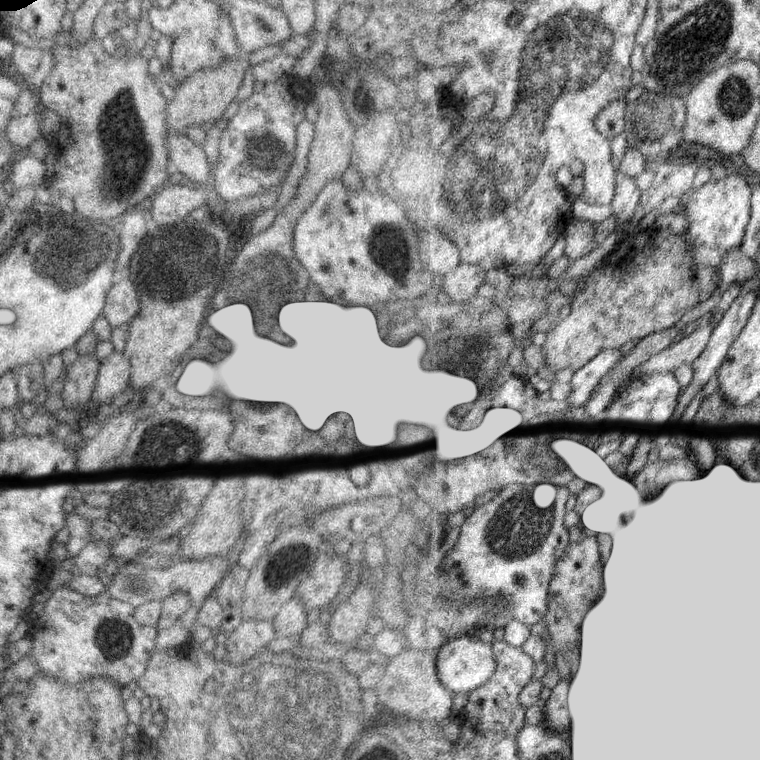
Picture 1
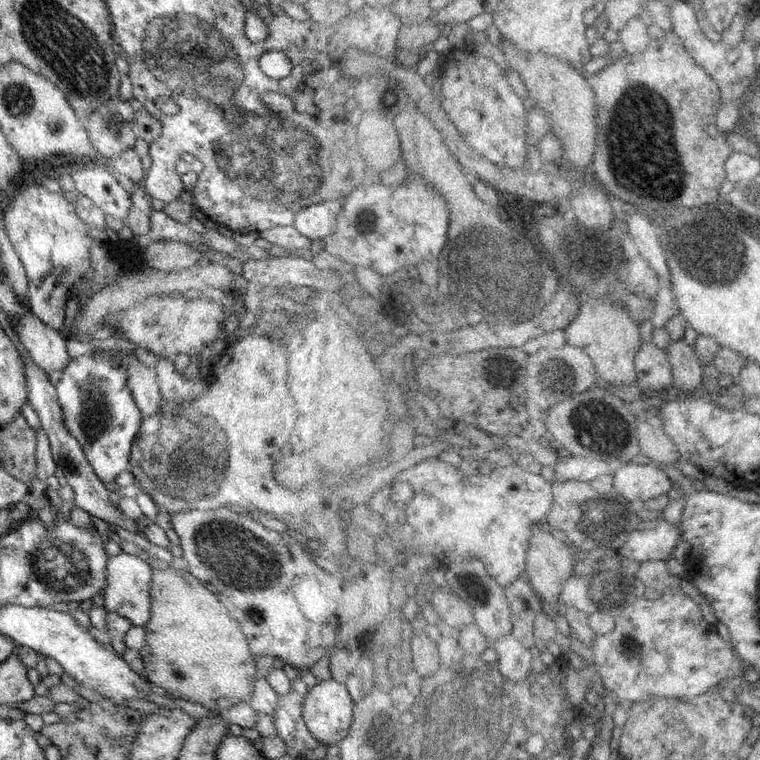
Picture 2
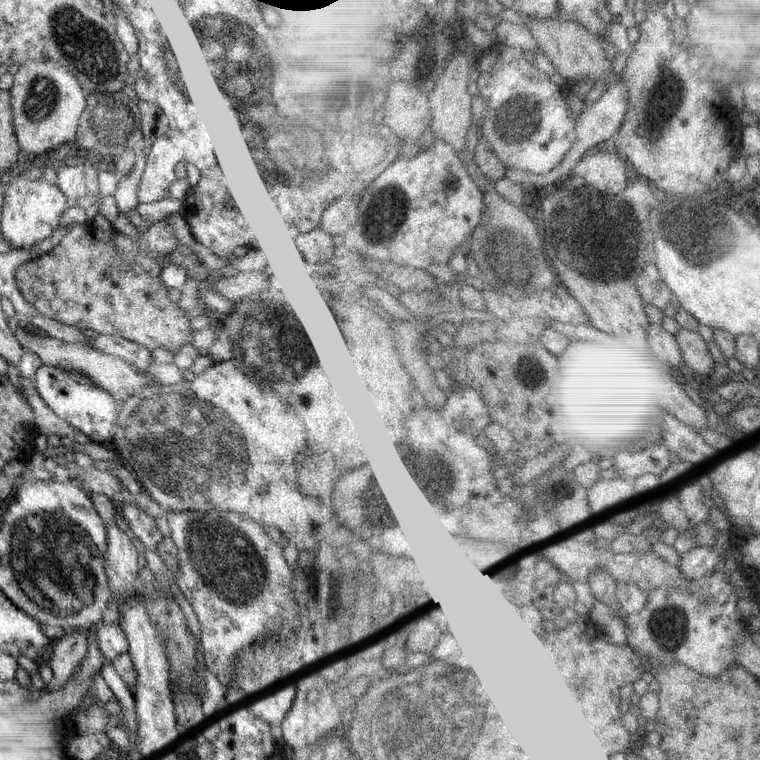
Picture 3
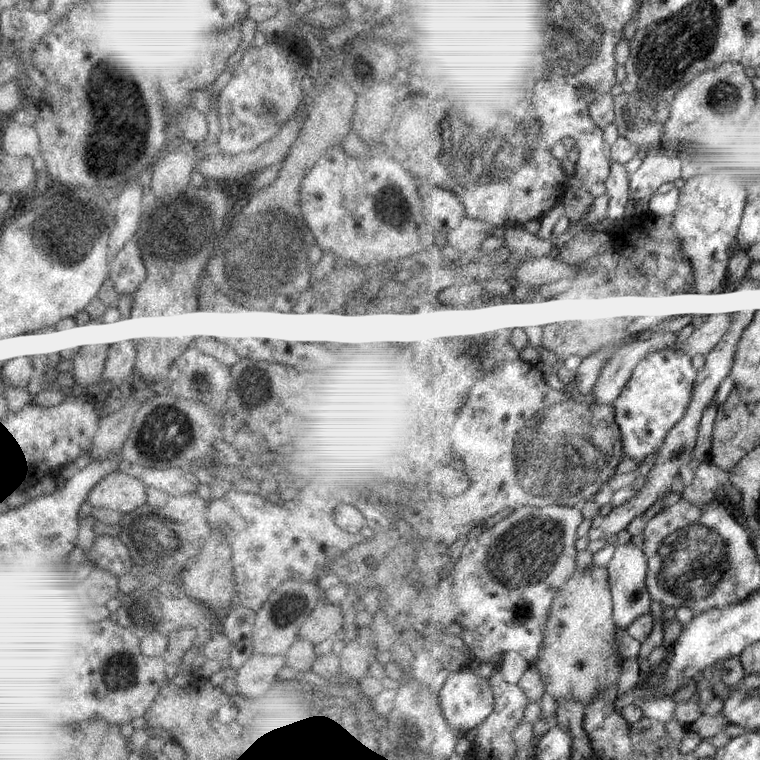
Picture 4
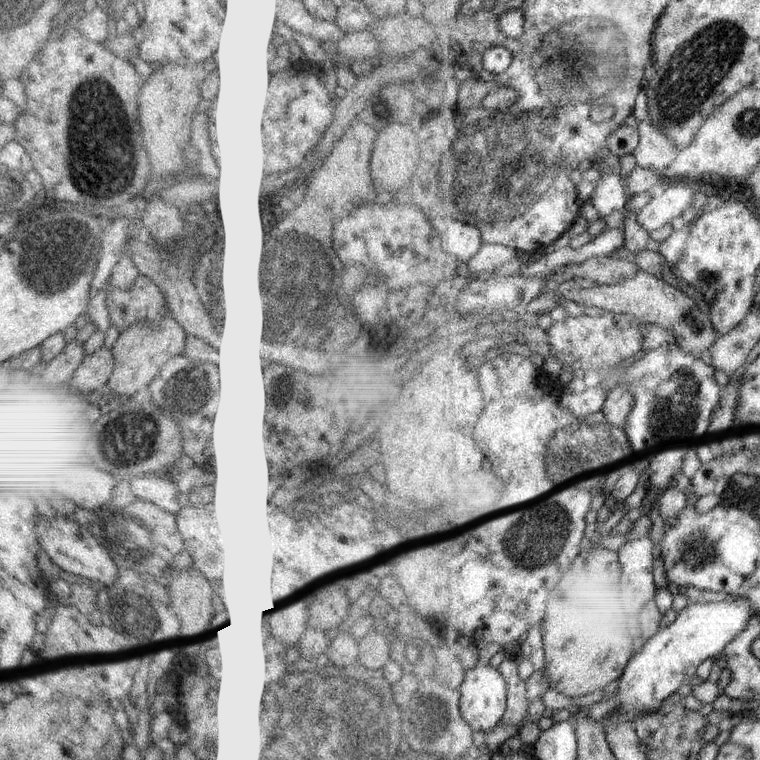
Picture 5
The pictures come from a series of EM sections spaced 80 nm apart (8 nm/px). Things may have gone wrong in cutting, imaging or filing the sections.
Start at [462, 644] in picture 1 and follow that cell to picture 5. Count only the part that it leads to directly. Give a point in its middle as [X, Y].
[485, 696]

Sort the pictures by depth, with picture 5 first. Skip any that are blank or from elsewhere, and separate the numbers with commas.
5, 2, 4, 1, 3

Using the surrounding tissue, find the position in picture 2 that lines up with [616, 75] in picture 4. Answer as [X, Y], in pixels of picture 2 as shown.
[129, 82]

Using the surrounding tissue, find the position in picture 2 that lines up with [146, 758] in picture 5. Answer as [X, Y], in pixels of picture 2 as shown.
[595, 759]

